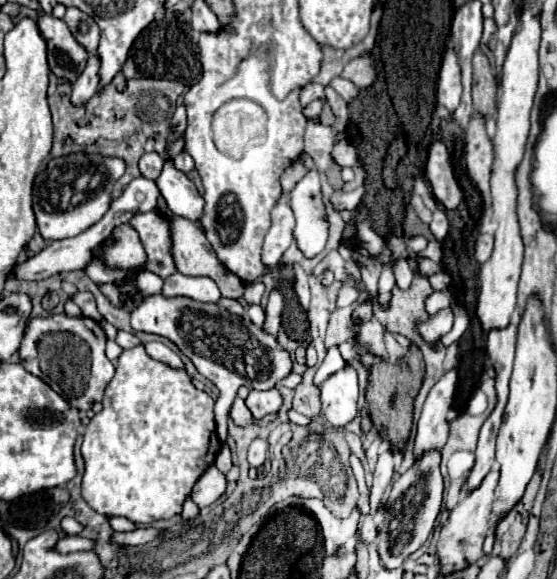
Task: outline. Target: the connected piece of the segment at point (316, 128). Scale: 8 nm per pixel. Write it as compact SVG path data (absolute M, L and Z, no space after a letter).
M307 121L305 153L311 155L317 169L327 171L333 165L333 161L331 161L333 145L335 145L335 129L333 127L321 125L319 121Z

